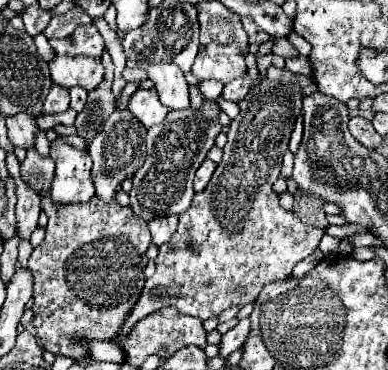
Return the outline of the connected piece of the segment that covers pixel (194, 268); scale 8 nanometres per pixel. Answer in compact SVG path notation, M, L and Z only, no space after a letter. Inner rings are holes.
M263 79L249 95L239 101L241 111L229 127L223 161L217 165L209 185L201 193L195 193L191 207L179 215L179 227L175 235L169 239L169 243L159 247L159 257L155 259L157 271L151 279L147 279L137 307L133 307L129 319L125 321L123 333L115 339L117 343L125 339L131 323L167 305L199 319L217 317L221 311L233 305L243 307L257 299L263 285L291 277L293 267L317 249L323 237L323 229L305 225L295 213L281 209L279 197L273 191L273 183L279 177L281 159L287 151L293 125L301 115L301 101L303 91L297 83L289 85L271 79Z

